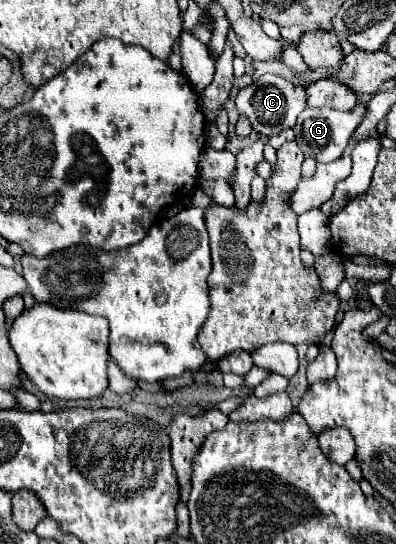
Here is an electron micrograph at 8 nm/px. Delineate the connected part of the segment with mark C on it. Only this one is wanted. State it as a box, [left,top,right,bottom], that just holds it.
[236,73,306,137]

